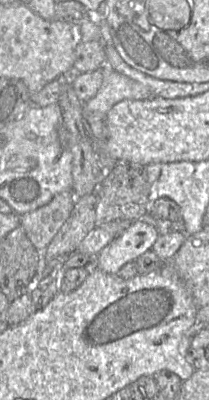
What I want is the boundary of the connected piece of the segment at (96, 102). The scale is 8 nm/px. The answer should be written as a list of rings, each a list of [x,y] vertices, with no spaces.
[[[108,65],[101,69],[103,69],[102,85],[93,98],[83,103],[85,111],[105,116],[122,100],[146,100],[156,96],[149,87],[114,71]]]

